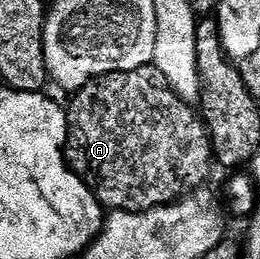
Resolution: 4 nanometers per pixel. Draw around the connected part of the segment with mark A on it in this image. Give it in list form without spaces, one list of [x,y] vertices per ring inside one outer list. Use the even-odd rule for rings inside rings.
[[[150,64],[131,72],[104,74],[88,82],[72,98],[73,103],[67,106],[69,135],[65,141],[65,160],[69,169],[84,180],[102,207],[138,214],[168,206],[208,183],[205,181],[209,178],[209,165],[212,167],[215,162],[209,130],[200,113],[169,89],[157,66]]]

